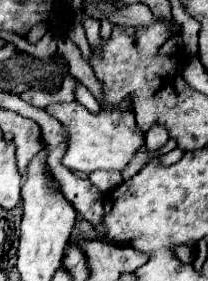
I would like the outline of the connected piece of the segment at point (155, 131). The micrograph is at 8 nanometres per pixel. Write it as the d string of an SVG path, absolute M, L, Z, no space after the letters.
M155 126L145 134L145 146L147 146L149 152L159 150L167 140L169 140L169 134L167 134L167 130L163 126Z

